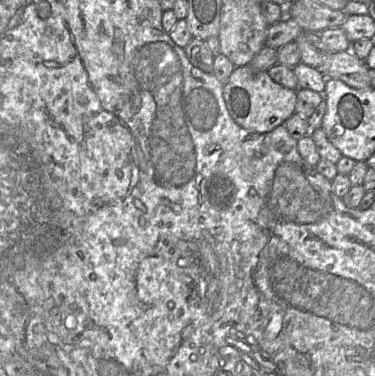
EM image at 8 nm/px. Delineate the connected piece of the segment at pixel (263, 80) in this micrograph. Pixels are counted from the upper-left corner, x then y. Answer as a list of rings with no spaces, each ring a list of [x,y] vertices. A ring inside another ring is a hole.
[[[250,65],[236,67],[224,85],[224,99],[234,121],[241,127],[257,132],[270,132],[296,113],[297,91],[276,83],[268,71],[255,70]]]

